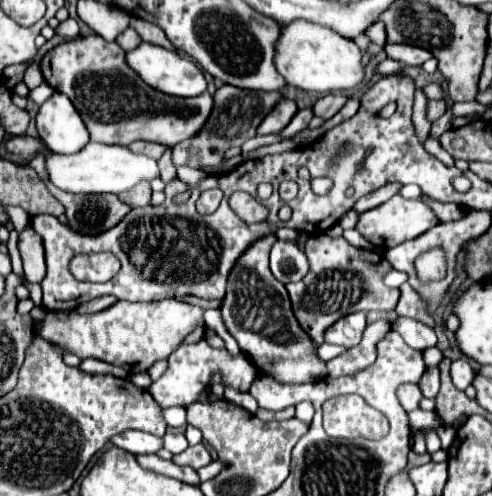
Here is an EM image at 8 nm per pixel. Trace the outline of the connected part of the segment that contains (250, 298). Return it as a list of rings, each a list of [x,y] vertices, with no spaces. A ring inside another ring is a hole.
[[[265,235],[255,241],[235,263],[227,279],[227,295],[221,305],[223,323],[227,331],[235,337],[239,347],[253,359],[257,373],[271,375],[283,383],[311,383],[327,375],[325,361],[315,357],[315,343],[299,327],[291,309],[281,309],[287,297],[285,285],[279,283],[269,269],[269,251],[275,235]],[[285,321],[285,331],[279,325]]]

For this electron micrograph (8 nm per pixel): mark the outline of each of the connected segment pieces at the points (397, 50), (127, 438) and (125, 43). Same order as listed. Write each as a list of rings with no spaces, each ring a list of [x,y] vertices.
[[[385,45],[385,51],[389,59],[401,61],[405,65],[423,65],[427,59],[433,57],[427,49],[413,47],[413,45]]]
[[[125,431],[119,433],[111,439],[111,443],[119,449],[125,449],[133,455],[141,455],[141,453],[155,453],[157,449],[163,447],[163,439],[149,435],[149,433],[141,433],[141,431]]]
[[[125,29],[117,39],[115,39],[125,51],[131,51],[131,49],[135,49],[139,43],[141,43],[141,37],[139,37],[139,33],[135,31],[135,29]]]

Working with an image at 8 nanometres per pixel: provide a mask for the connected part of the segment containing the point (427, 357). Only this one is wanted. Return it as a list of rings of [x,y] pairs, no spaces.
[[[436,346],[427,348],[423,351],[423,359],[427,368],[437,367],[443,358],[442,351]]]

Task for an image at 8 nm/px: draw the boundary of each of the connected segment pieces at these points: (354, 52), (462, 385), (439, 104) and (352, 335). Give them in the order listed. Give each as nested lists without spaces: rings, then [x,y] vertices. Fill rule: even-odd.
[[[303,19],[283,27],[279,43],[275,45],[275,69],[281,71],[289,85],[325,95],[353,89],[363,79],[361,49],[351,39],[345,39],[327,27],[313,25]]]
[[[457,359],[451,363],[451,379],[453,379],[453,385],[461,391],[465,391],[471,381],[475,377],[475,371],[473,367],[467,363],[467,359]]]
[[[429,100],[427,106],[427,118],[433,122],[442,116],[447,110],[444,100]]]
[[[363,311],[359,313],[351,313],[339,321],[335,321],[325,333],[323,339],[325,343],[333,343],[333,345],[341,345],[341,347],[355,347],[361,341],[361,335],[365,331],[365,315]]]

